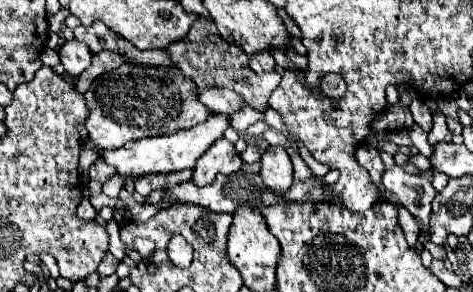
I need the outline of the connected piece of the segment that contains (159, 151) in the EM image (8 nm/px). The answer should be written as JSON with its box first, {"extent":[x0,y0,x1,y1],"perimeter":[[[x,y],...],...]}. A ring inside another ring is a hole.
{"extent":[102,114,230,180],"perimeter":[[[210,114],[204,124],[198,124],[188,130],[178,130],[168,136],[154,136],[154,138],[144,138],[144,140],[134,140],[132,144],[126,144],[116,150],[102,152],[102,160],[106,164],[116,166],[116,172],[124,178],[130,176],[132,180],[148,174],[168,174],[168,172],[178,172],[184,168],[194,168],[198,158],[208,150],[210,144],[214,144],[218,138],[224,136],[224,130],[230,126],[230,118],[224,114]]]}

